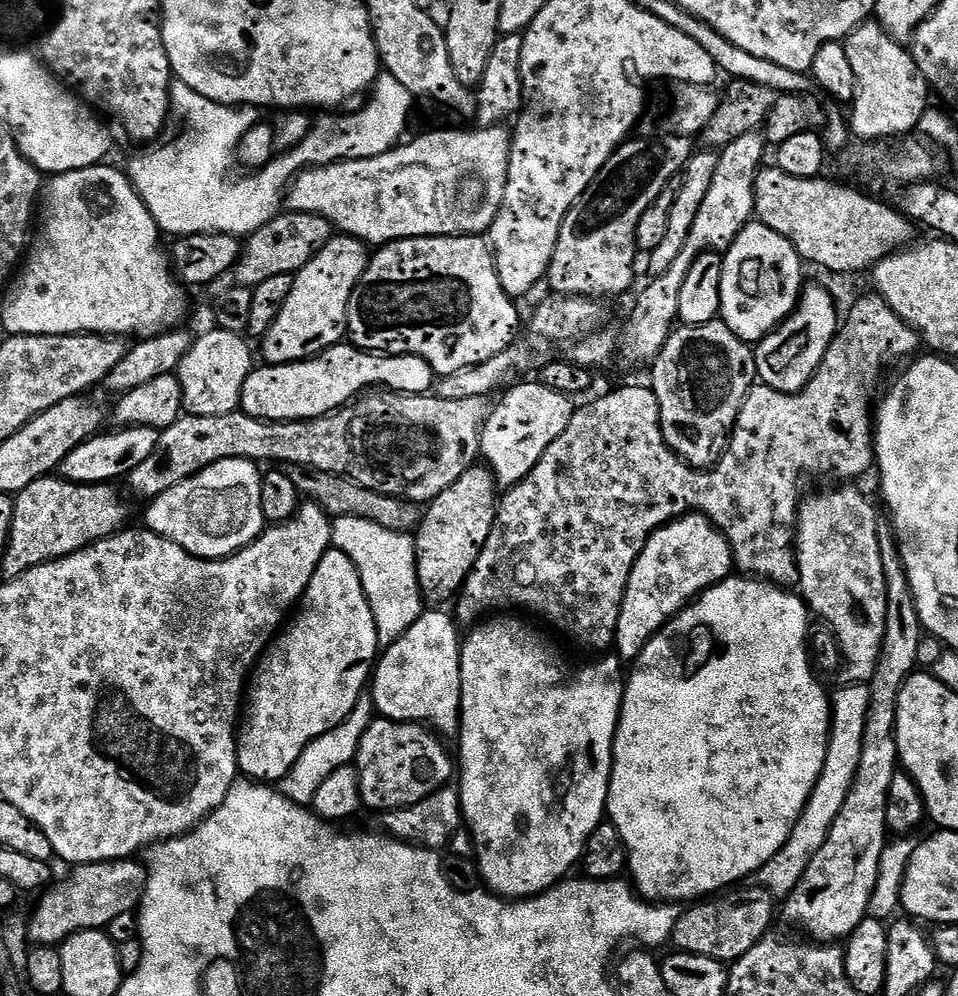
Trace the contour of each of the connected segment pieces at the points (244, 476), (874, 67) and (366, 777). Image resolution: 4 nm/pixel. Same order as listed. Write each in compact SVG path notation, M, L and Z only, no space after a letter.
M223 460L211 464L186 482L178 482L178 486L166 490L149 503L152 505L148 508L147 531L157 532L162 538L182 546L191 556L198 556L202 560L222 560L247 544L253 544L266 527L260 489L262 472L256 468L259 467L251 460Z
M878 22L858 25L843 41L843 46L856 79L856 98L850 104L851 135L864 140L860 142L875 142L915 133L922 114L930 107L930 89L911 51Z
M373 719L372 724L362 734L360 748L356 752L354 767L360 779L360 799L365 809L373 808L376 814L393 812L406 806L414 806L414 802L422 802L422 798L430 798L440 788L449 783L454 776L454 760L448 757L444 749L445 741L435 731L429 730L419 722L401 722L398 720Z

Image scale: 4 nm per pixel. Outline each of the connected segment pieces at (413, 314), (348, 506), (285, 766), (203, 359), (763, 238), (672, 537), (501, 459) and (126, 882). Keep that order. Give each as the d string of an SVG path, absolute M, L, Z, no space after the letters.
M483 235L478 236L419 236L409 240L396 240L393 244L385 244L375 249L369 259L368 269L352 291L348 303L348 331L351 343L365 352L387 354L390 356L421 356L432 367L437 377L454 374L454 370L466 370L470 366L478 366L478 362L490 362L494 354L502 354L517 339L516 331L520 328L520 312L516 309L517 301L506 294L502 282L498 278L496 257L492 255L489 241Z
M286 464L283 465L282 470L288 475L290 482L294 482L301 497L320 505L333 518L337 516L362 518L377 523L386 530L402 533L411 533L420 523L421 509L405 497L387 496L375 492L354 482L349 476L340 476L337 472L317 472L315 468L304 468L300 464Z
M330 550L322 562L318 562L318 570L314 570L314 578L310 578L310 586L302 597L303 608L304 612L297 611L268 645L254 669L254 679L246 692L248 724L241 723L238 728L236 763L239 771L250 780L283 780L310 742L331 728L337 728L348 717L374 672L374 661L381 643L362 578L346 554Z
M218 327L211 331L193 339L190 350L174 373L181 384L183 411L190 416L217 416L237 411L242 386L254 367L252 348L241 333L227 332Z
M753 222L734 238L723 258L720 316L740 340L759 342L797 309L806 284L800 255L782 234Z
M689 514L663 524L656 532L649 536L638 562L634 562L634 570L630 574L628 589L622 602L622 610L618 614L616 627L615 651L621 661L635 661L641 650L653 640L668 624L668 621L687 608L700 593L711 588L713 584L720 584L733 575L732 547L730 542L705 516Z
M539 382L519 384L512 386L517 388L509 387L499 397L501 400L489 411L480 432L480 456L483 463L492 469L497 485L504 490L520 484L530 474L530 470L538 466L550 442L554 442L554 438L558 438L558 434L570 426L574 411L571 396L558 394Z
M136 858L107 860L73 867L65 884L57 883L39 897L40 905L28 924L28 936L33 940L31 943L36 946L59 946L76 932L91 928L104 930L121 914L136 912L140 899L144 897L149 873L147 867L138 861Z

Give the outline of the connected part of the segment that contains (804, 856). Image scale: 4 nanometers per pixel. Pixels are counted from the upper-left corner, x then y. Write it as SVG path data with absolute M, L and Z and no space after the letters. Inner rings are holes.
M848 682L845 685L845 688L837 690L836 696L834 692L831 697L832 733L828 736L826 762L822 766L822 774L802 810L790 838L782 846L782 850L778 850L778 854L774 854L774 858L770 858L770 862L766 862L766 866L759 868L754 877L755 887L768 889L774 898L786 898L792 893L794 886L798 886L798 882L802 882L802 874L806 874L806 866L810 866L810 862L814 862L814 854L818 854L818 850L822 850L822 842L826 842L826 838L830 834L830 826L834 826L834 818L838 818L838 810L842 810L842 802L846 802L846 794L850 794L850 786L854 786L854 774L858 774L858 758L862 758L862 733L866 731L866 714L870 706L870 690L867 683Z

